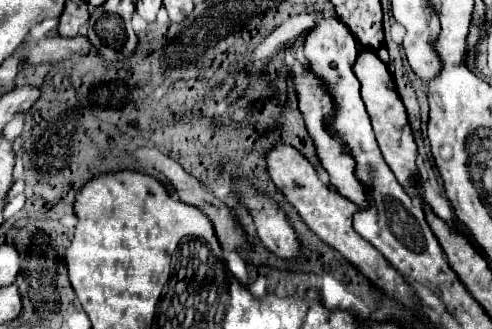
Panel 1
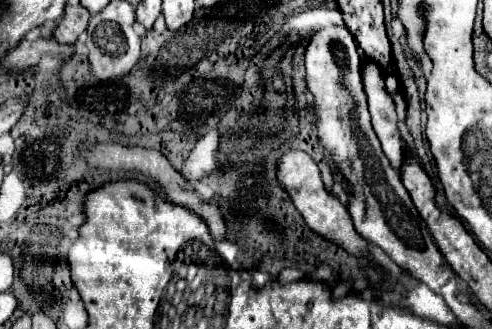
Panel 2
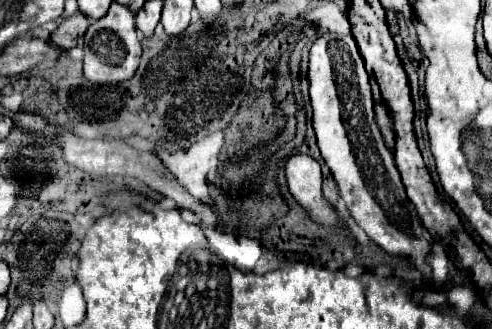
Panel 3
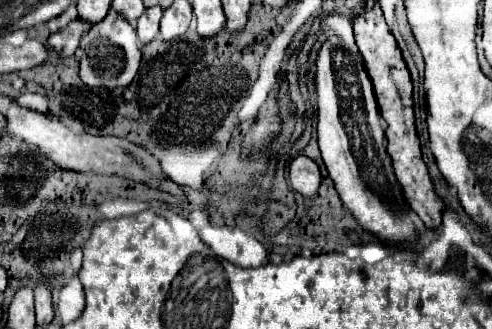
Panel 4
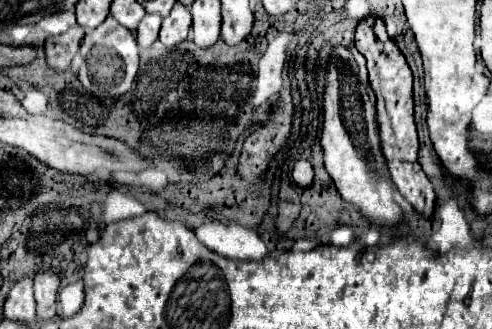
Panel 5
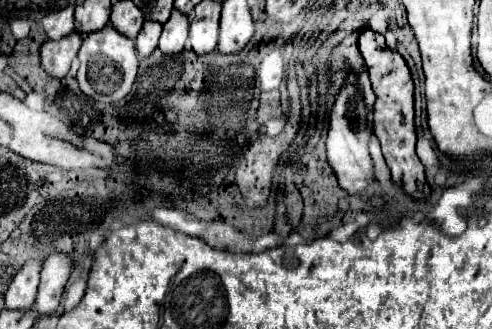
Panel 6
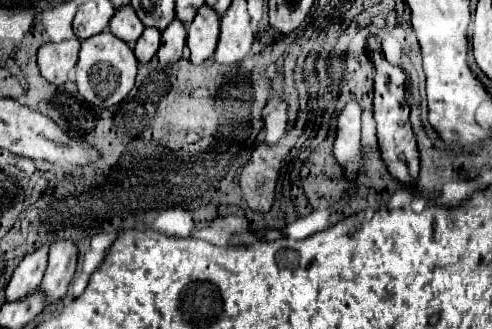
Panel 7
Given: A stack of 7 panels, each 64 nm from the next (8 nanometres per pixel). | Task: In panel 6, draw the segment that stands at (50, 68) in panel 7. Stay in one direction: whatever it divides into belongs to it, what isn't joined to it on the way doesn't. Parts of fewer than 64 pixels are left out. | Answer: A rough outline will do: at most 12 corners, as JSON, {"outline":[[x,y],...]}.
{"outline":[[82,36],[46,40],[40,48],[44,72],[62,80],[80,50]]}

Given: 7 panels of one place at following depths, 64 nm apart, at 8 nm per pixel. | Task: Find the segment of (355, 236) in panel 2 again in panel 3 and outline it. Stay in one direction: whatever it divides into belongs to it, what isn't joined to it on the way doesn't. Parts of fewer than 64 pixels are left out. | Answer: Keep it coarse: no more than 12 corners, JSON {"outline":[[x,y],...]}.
{"outline":[[306,154],[286,164],[294,200],[324,226],[336,210],[322,196],[320,164]]}

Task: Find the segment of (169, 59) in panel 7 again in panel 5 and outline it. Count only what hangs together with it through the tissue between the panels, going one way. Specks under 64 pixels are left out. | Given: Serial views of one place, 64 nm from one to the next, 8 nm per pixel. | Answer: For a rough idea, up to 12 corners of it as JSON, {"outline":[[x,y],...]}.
{"outline":[[180,2],[162,22],[160,42],[174,48],[186,40],[190,12]]}

